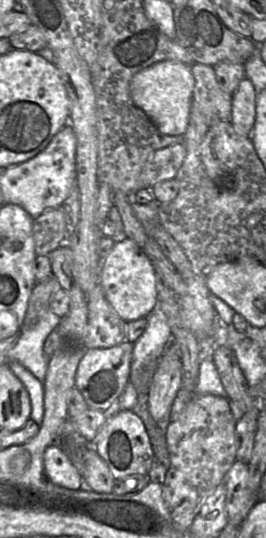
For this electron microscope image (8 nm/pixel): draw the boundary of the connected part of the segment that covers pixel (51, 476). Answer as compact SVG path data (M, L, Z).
M50 445L43 455L44 474L53 484L70 490L84 488L84 481L67 455L58 447Z

